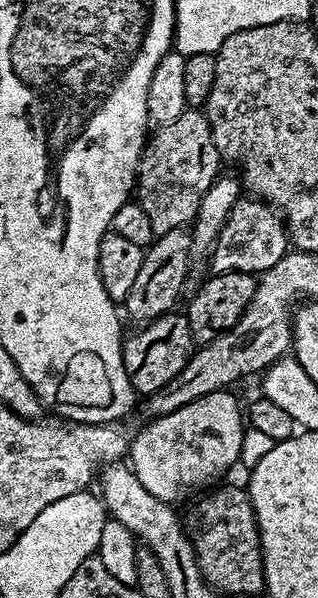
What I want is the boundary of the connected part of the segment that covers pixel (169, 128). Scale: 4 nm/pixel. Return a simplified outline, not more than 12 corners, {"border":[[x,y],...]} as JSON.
{"border":[[202,109],[159,126],[134,193],[158,236],[194,223],[221,159]]}

